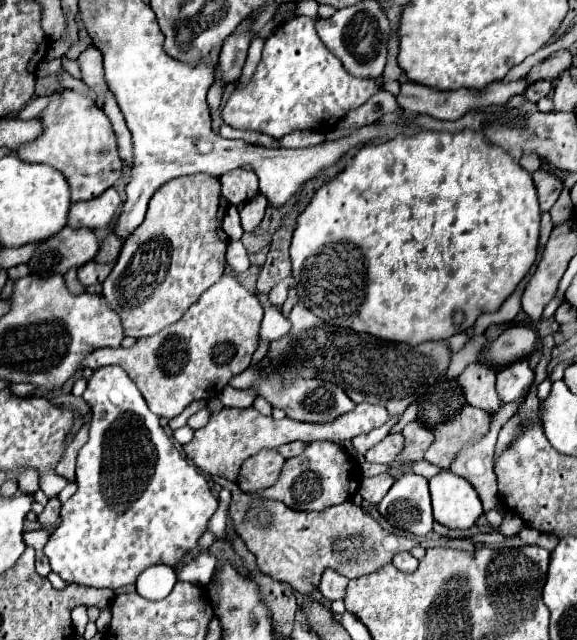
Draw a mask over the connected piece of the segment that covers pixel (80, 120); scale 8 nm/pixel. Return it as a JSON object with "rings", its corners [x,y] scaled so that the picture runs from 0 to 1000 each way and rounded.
{"rings":[[[99,139],[85,152],[85,164],[64,183],[75,208],[57,227],[29,233],[43,255],[78,255],[109,270],[123,295],[123,314],[151,314],[172,308],[210,273],[210,248],[203,239],[203,211],[189,183],[165,167],[161,155],[123,139]]]}

